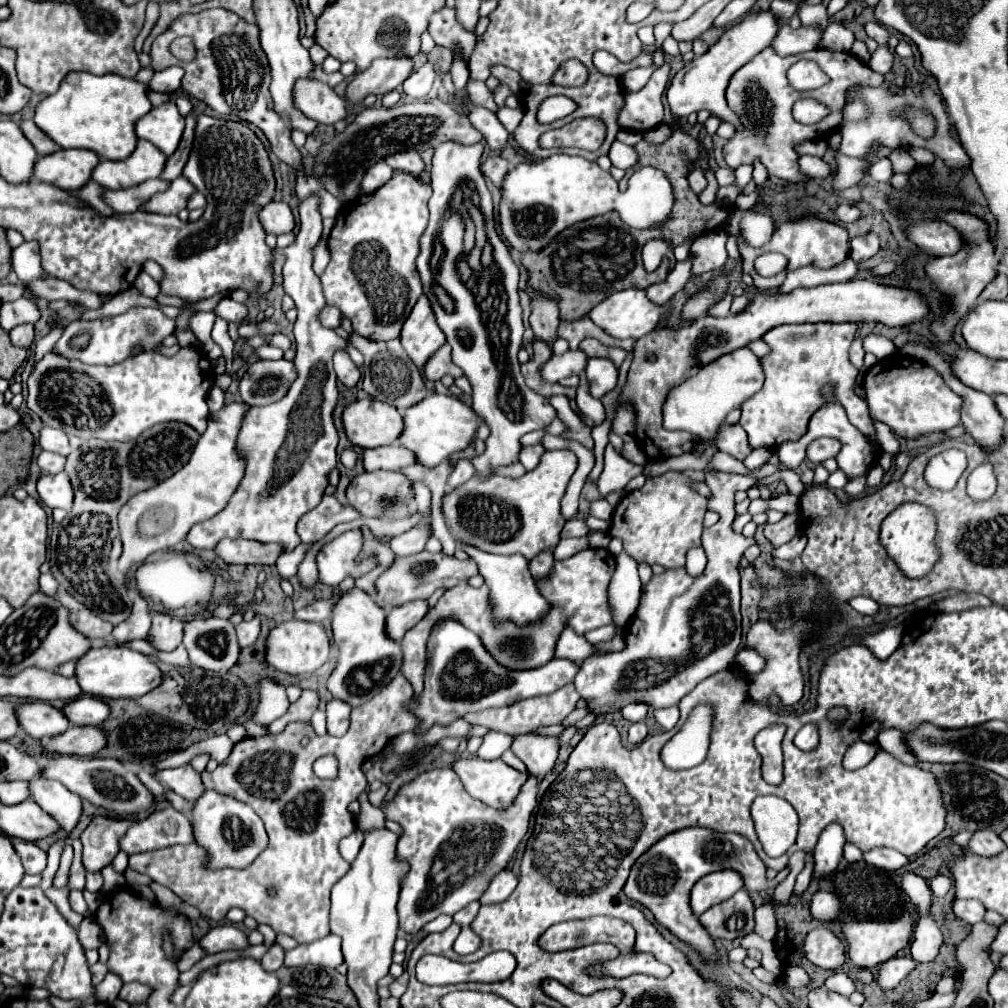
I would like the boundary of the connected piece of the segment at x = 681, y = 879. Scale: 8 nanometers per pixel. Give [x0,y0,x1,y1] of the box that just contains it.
[623,827,767,961]

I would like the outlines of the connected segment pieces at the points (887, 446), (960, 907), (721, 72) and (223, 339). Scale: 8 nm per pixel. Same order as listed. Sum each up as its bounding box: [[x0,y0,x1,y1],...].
[[871,419,901,455],[953,899,985,923],[667,9,779,127],[211,317,234,374]]

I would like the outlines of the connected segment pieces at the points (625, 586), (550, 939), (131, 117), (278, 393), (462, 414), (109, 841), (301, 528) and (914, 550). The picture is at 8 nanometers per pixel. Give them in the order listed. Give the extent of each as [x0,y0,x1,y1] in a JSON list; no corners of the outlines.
[[609,553,641,623],[538,917,635,955],[35,73,151,159],[239,359,295,405],[397,393,481,469],[81,817,129,873],[297,495,359,545],[879,503,941,579]]

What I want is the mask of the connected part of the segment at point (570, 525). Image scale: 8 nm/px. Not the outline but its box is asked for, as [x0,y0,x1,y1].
[561,519,591,537]

